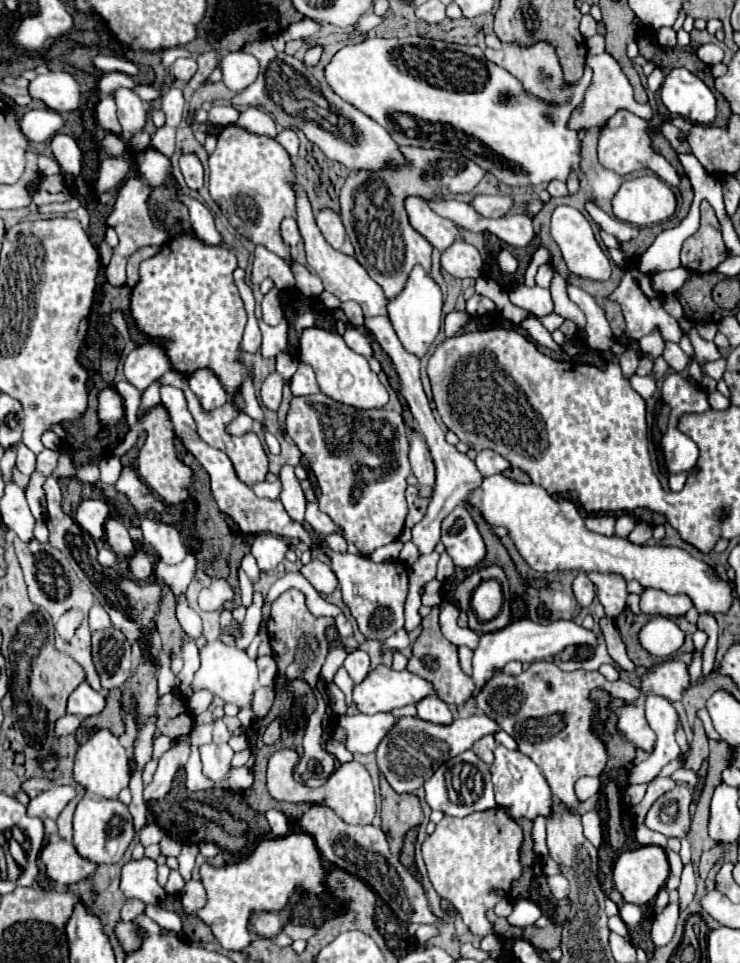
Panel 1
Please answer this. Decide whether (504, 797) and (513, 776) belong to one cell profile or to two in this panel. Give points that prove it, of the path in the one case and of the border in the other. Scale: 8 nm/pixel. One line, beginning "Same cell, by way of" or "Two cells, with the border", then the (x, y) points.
Same cell, by way of (506, 785)

